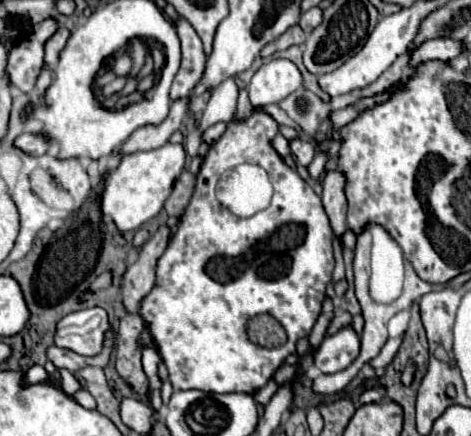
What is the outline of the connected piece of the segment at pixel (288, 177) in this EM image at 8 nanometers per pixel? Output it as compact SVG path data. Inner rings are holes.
M255 110L247 120L227 124L225 134L211 144L207 156L203 158L193 198L181 216L175 236L157 262L157 286L139 304L139 314L169 370L169 382L175 390L255 394L271 380L285 358L295 352L295 342L303 336L309 336L321 314L325 288L333 280L335 268L335 256L331 248L333 230L321 198L313 192L311 184L301 180L301 176L271 148L275 134L277 122L261 110ZM245 162L265 168L275 188L271 204L251 218L239 218L231 214L217 198L217 184L223 172ZM265 313L275 316L283 324L287 332L287 344L279 348L263 348L249 340L249 318Z

